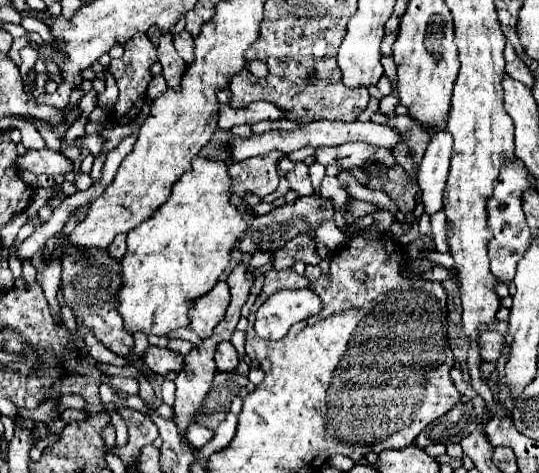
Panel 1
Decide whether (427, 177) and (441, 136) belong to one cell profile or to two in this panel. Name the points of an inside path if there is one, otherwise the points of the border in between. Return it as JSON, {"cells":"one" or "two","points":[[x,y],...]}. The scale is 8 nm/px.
{"cells":"one","points":[[427,175]]}

